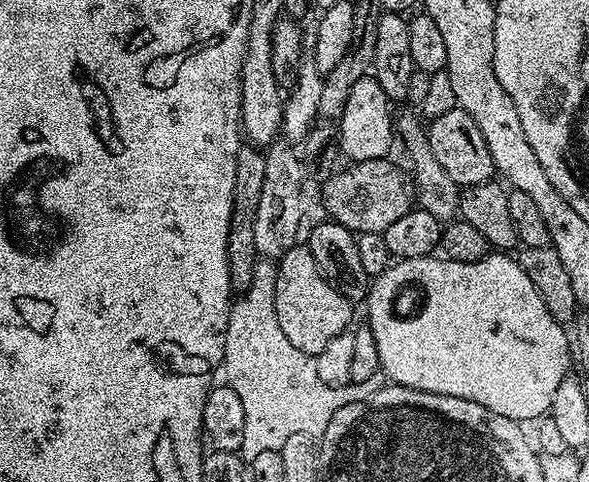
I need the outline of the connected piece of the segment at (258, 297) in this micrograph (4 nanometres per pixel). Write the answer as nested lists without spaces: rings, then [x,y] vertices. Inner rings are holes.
[[[262,258],[254,266],[252,286],[241,293],[230,305],[230,317],[224,338],[224,354],[221,371],[226,371],[225,383],[236,390],[240,403],[244,406],[244,446],[241,455],[249,458],[264,450],[280,450],[292,434],[308,434],[317,437],[328,430],[328,413],[331,411],[330,399],[336,396],[336,389],[320,382],[320,374],[316,374],[314,357],[304,354],[304,350],[296,350],[292,342],[280,330],[280,322],[276,322],[276,274],[277,267],[271,261]]]

